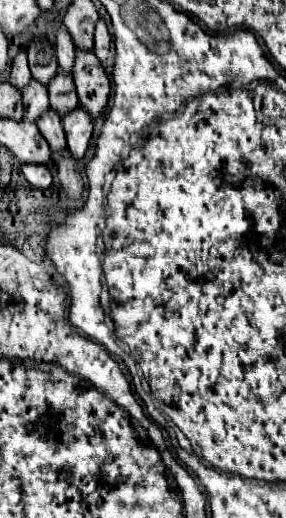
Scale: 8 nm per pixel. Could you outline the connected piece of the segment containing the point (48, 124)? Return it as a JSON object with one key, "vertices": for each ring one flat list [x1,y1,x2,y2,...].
{"vertices":[[49,109,49,113,45,113,45,117,41,117,41,121,37,123,41,135,47,139,51,151,63,153,67,149,67,141,65,141,65,131,61,125,61,117,57,117,57,113,53,113]]}

